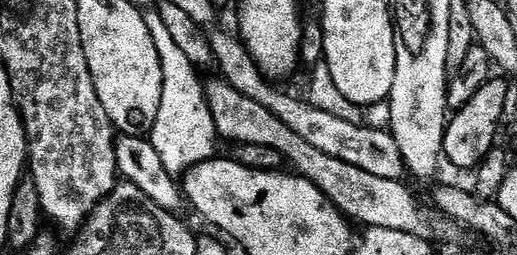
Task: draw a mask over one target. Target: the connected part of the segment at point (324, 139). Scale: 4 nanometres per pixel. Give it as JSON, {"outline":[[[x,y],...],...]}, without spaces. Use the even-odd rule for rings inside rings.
{"outline":[[[229,32],[208,33],[209,45],[213,51],[213,64],[218,68],[220,79],[227,81],[239,94],[259,102],[259,106],[267,106],[283,126],[295,130],[303,142],[315,146],[315,150],[323,150],[323,154],[331,154],[331,158],[339,158],[343,162],[351,162],[351,166],[359,166],[359,170],[367,170],[367,174],[375,174],[379,178],[401,180],[406,175],[405,162],[399,154],[399,142],[395,142],[392,131],[369,128],[364,122],[347,122],[324,110],[319,110],[308,99],[296,100],[288,96],[281,88],[275,88],[257,68],[251,58],[247,46],[240,35]]]}

